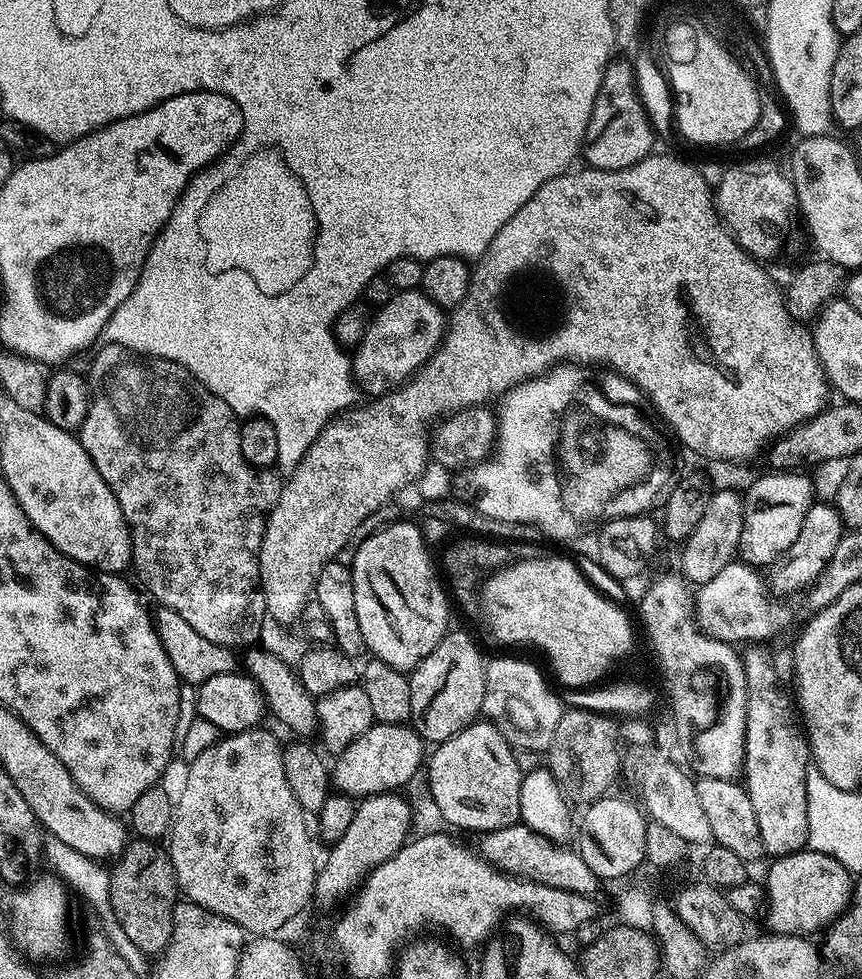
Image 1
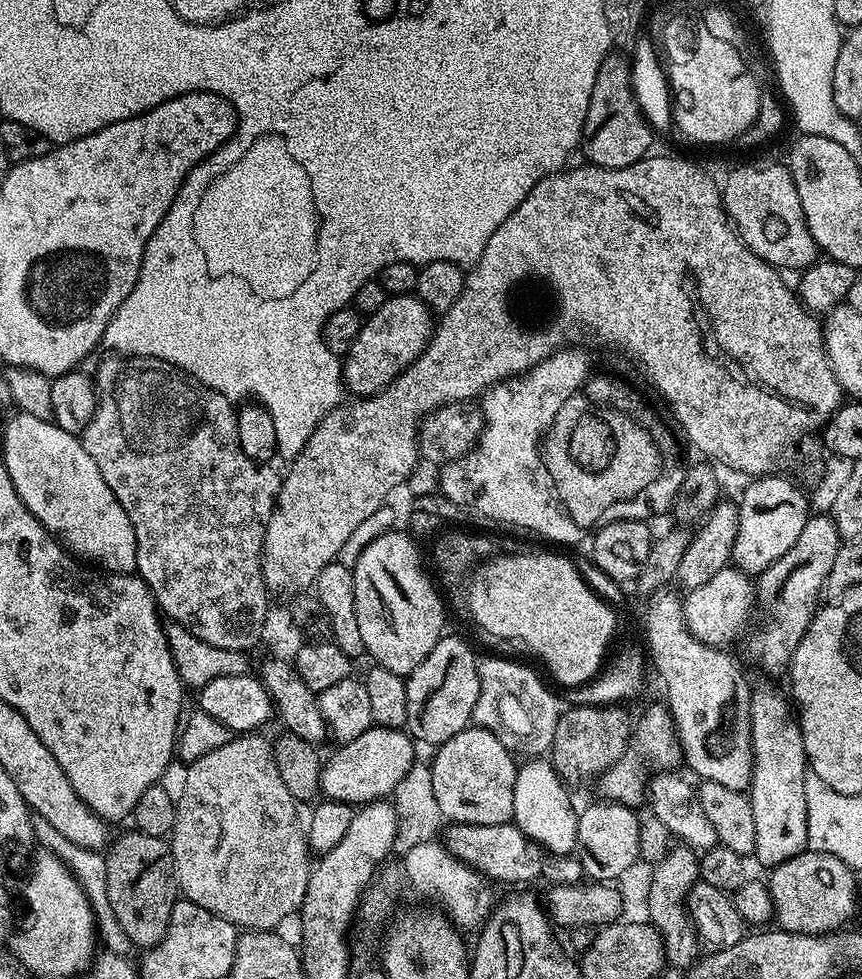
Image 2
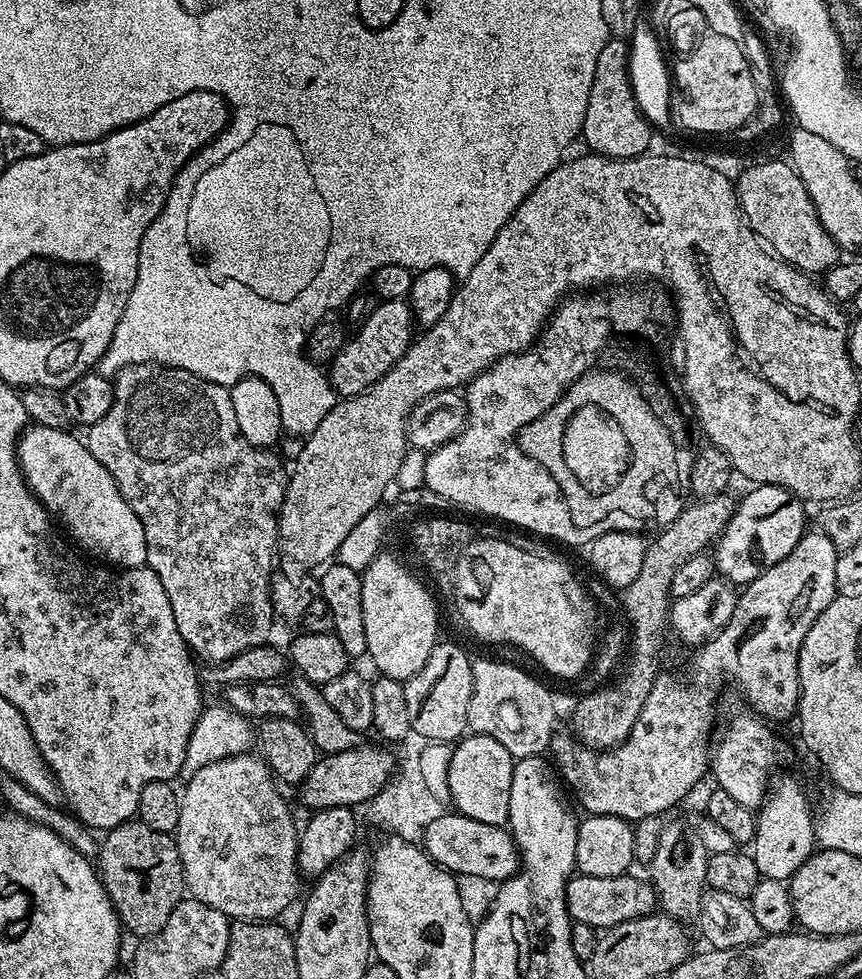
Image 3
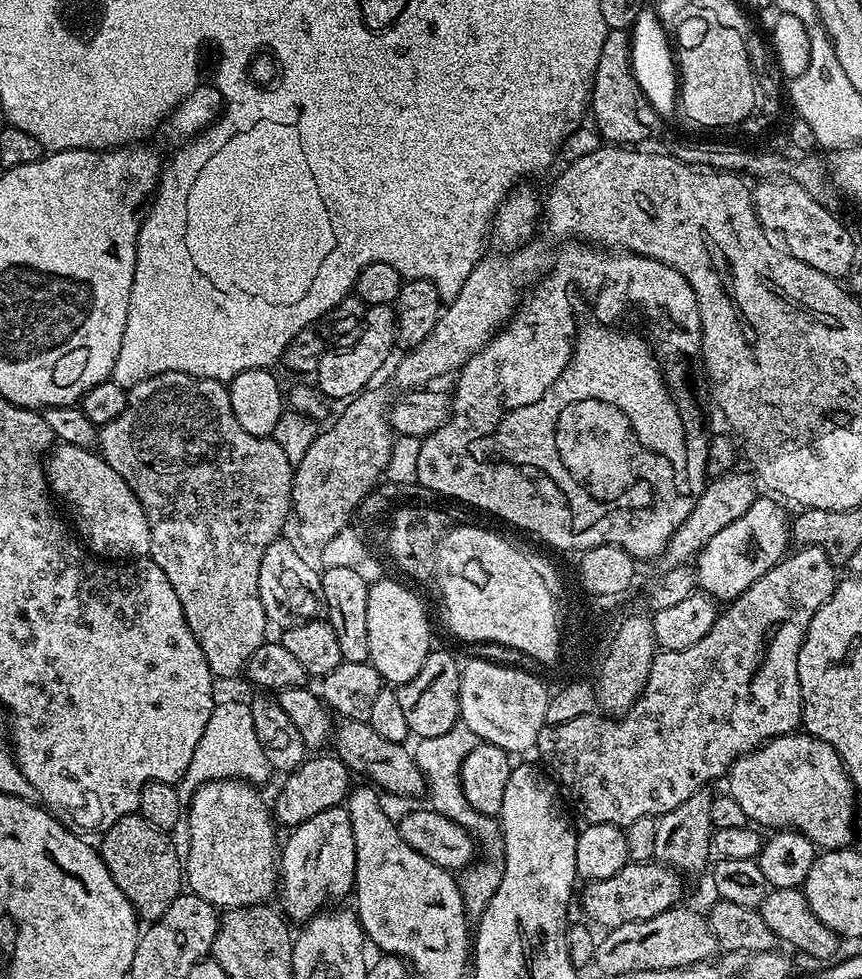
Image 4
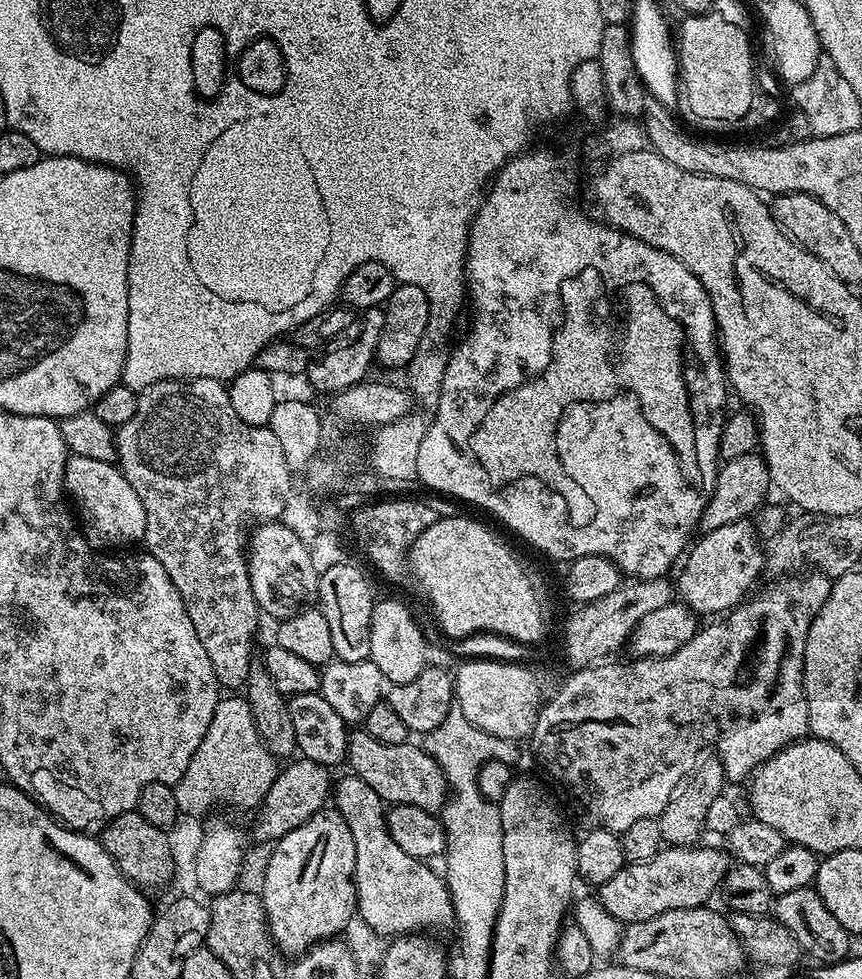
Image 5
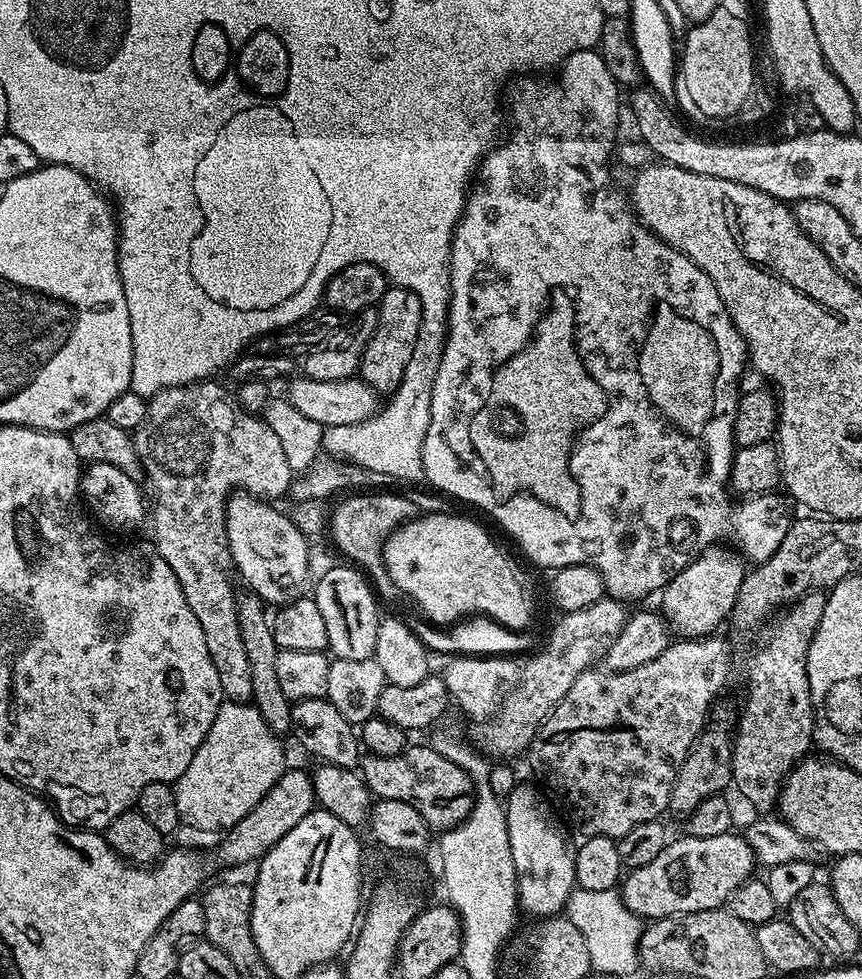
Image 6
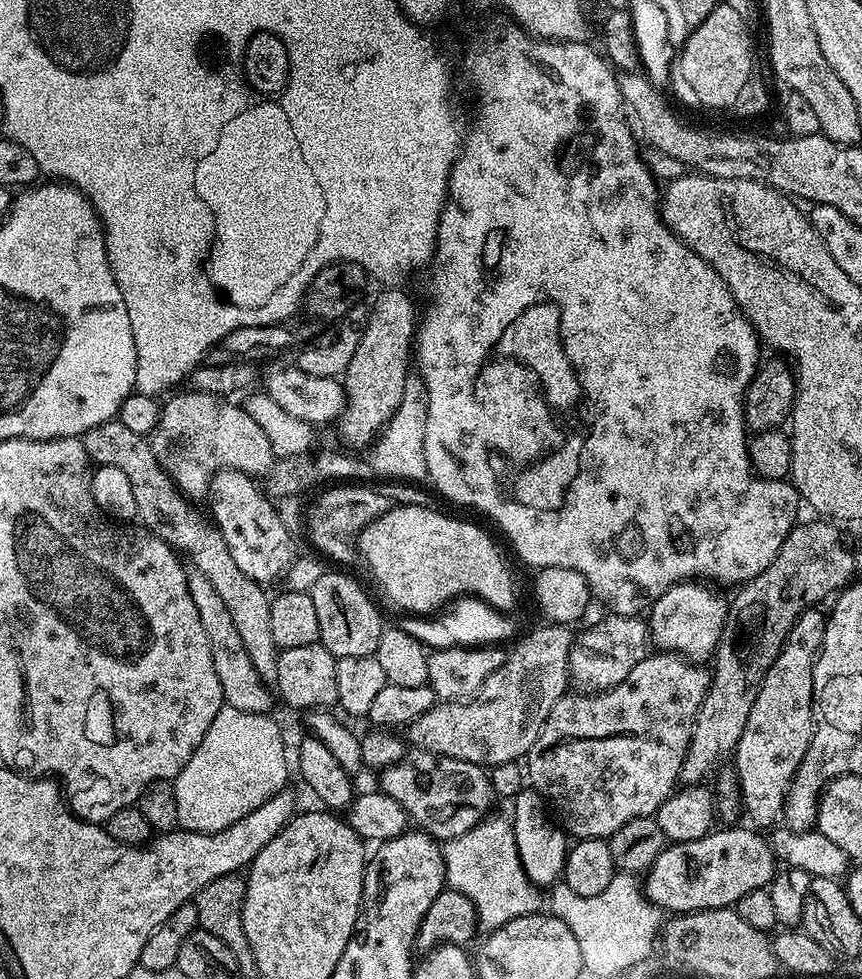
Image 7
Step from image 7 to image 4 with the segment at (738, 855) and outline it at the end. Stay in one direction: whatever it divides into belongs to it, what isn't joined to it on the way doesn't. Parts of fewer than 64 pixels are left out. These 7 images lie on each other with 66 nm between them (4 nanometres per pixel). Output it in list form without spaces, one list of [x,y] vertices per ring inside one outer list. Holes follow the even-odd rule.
[[[629,862],[622,870],[618,870],[618,874],[614,874],[614,878],[594,880],[583,885],[584,912],[593,925],[601,924],[604,930],[626,926],[626,922],[654,918],[654,914],[662,914],[681,903],[684,884],[680,880],[683,880],[681,873],[659,862]]]

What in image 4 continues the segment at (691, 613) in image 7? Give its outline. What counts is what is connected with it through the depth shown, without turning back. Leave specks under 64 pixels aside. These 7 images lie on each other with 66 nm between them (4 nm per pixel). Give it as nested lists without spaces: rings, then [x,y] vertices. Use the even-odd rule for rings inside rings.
[[[758,498],[738,518],[738,522],[730,522],[726,530],[718,530],[710,542],[695,557],[694,571],[699,591],[709,595],[717,602],[731,602],[762,578],[778,561],[784,559],[790,545],[790,512],[779,499]]]

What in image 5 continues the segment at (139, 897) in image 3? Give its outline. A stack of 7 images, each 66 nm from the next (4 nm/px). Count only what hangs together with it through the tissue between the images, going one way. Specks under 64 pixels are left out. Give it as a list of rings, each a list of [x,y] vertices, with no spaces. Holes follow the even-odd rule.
[[[135,810],[118,814],[99,833],[98,839],[105,850],[114,858],[118,870],[131,884],[141,890],[164,888],[176,872],[176,856],[172,853],[172,844],[168,841],[169,833],[165,829],[146,822],[142,814]]]

